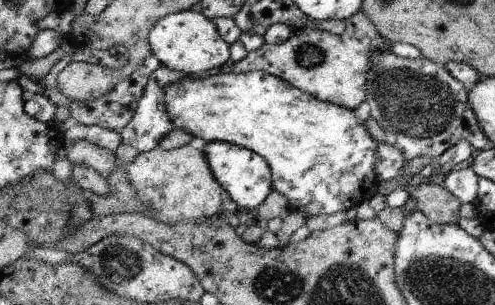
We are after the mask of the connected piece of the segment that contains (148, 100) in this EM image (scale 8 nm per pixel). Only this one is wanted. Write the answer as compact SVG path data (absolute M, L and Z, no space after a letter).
M158 66L158 69L150 75L143 96L140 98L137 110L130 123L120 131L121 141L124 144L132 145L140 152L149 152L159 147L159 143L176 128L170 119L165 108L165 88L179 82L184 77L196 77L200 75L186 75L184 72L170 69L169 67Z

